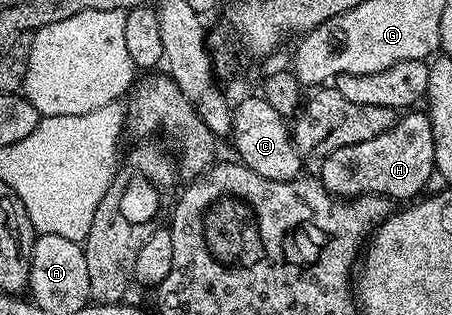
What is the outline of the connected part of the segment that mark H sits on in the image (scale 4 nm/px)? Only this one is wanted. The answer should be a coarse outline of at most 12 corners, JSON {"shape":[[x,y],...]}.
{"shape":[[431,117],[322,156],[330,195],[411,201],[435,170]]}

